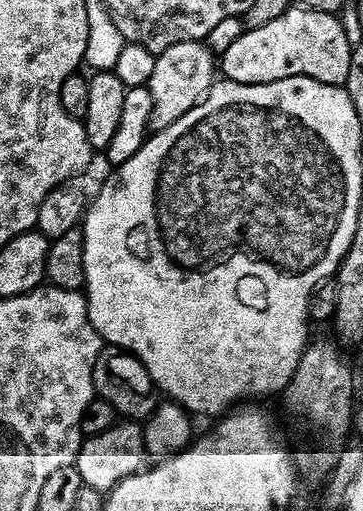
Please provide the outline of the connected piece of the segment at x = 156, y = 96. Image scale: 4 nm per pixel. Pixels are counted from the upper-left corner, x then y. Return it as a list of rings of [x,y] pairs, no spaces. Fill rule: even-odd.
[[[203,41],[173,43],[164,53],[155,58],[153,75],[146,86],[153,95],[151,129],[158,131],[177,123],[185,111],[198,105],[217,80],[217,57]]]

